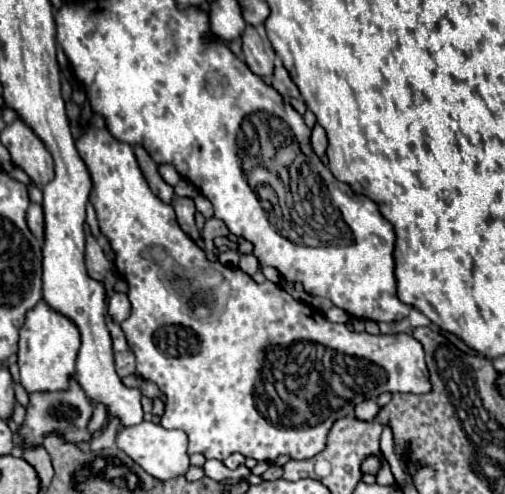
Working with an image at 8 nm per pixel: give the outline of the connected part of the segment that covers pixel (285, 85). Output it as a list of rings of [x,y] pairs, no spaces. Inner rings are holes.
[[[277,61],[275,65],[275,77],[273,77],[273,87],[281,93],[281,95],[289,95],[289,97],[299,97],[295,87],[293,87],[293,81],[289,81],[289,75],[283,67],[281,61]]]

